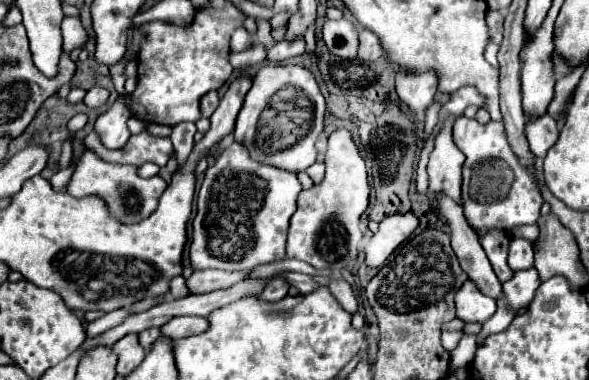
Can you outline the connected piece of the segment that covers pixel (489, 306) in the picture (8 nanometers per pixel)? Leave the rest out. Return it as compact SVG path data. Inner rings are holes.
M466 280L466 284L456 292L456 316L464 324L472 322L484 324L494 312L496 312L494 300L482 296L482 292L478 292L474 282Z

